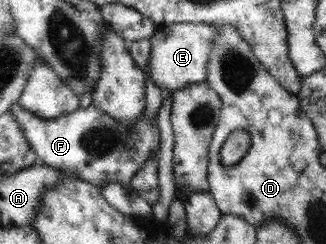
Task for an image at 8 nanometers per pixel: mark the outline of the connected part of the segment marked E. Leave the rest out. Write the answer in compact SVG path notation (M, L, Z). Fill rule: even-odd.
M173 23L161 26L151 38L151 54L147 81L151 81L161 90L171 93L191 83L200 83L206 80L209 55L216 40L218 28L207 23Z

